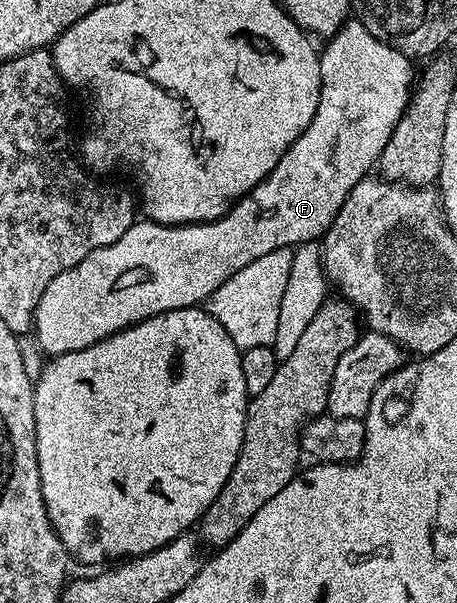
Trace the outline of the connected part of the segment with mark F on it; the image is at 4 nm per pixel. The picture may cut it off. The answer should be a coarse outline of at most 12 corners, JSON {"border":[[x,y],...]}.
{"border":[[348,20],[313,123],[215,221],[146,219],[61,271],[47,355],[202,306],[318,242],[376,168],[412,58]]}

